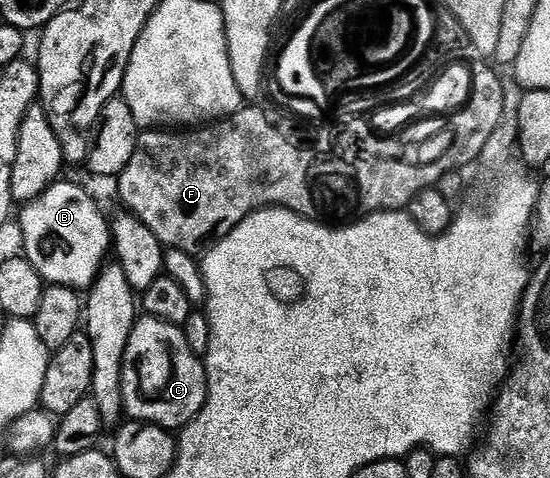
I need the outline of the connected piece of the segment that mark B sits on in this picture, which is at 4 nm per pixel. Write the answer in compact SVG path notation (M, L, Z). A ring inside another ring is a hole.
M57 180L42 196L22 207L19 230L27 241L22 253L43 277L44 283L87 288L99 277L99 271L105 264L103 242L107 244L112 241L111 226L108 219L103 219L98 204L81 187L63 181ZM43 242L68 242L68 246L63 246L60 250L43 250Z

